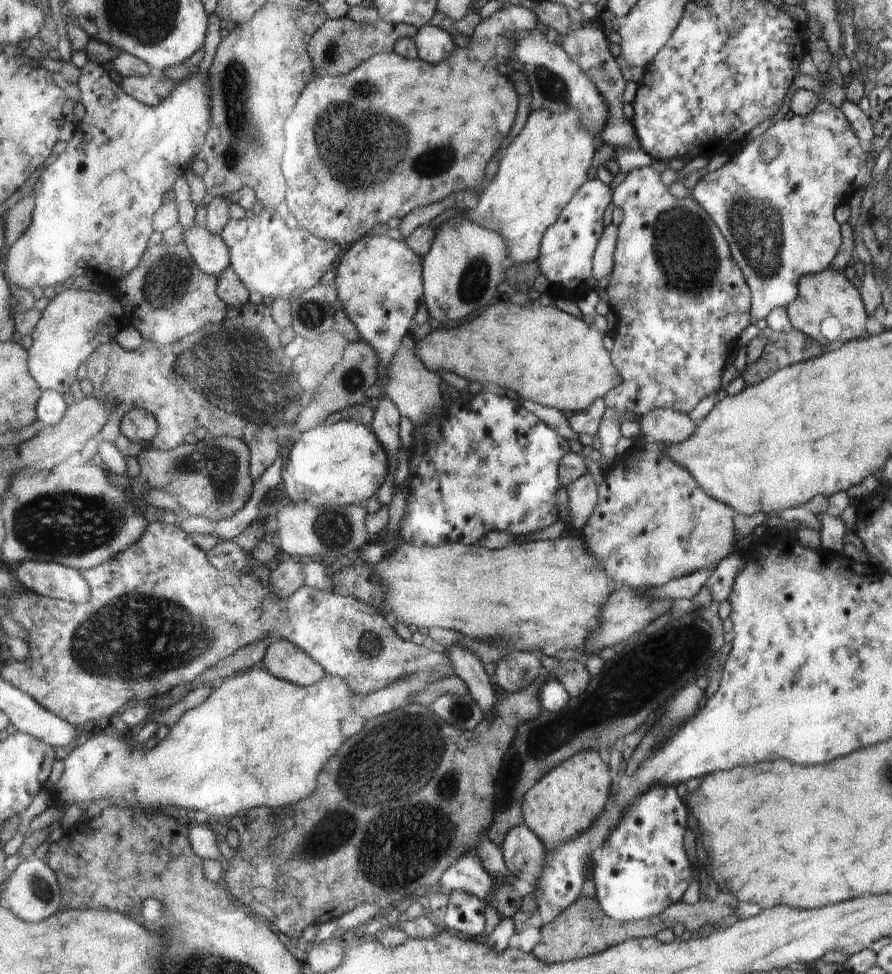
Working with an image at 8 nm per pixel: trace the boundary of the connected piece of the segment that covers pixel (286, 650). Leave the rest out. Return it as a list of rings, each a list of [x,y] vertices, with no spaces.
[[[282,639],[266,648],[262,664],[272,676],[300,687],[312,686],[326,676],[326,670],[318,662],[302,649]]]

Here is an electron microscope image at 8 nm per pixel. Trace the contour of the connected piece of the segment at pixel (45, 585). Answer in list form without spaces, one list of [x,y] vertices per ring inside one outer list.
[[[27,561],[14,574],[23,587],[46,597],[86,604],[92,596],[92,586],[82,571],[58,562]]]

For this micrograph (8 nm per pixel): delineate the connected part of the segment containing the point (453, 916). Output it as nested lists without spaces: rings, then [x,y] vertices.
[[[452,891],[441,927],[476,938],[484,932],[484,902],[471,894]]]

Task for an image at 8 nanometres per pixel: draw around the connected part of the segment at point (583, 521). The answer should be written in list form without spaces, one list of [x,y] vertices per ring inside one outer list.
[[[590,472],[565,487],[565,496],[570,498],[570,523],[583,528],[588,524],[597,506],[597,487]]]

